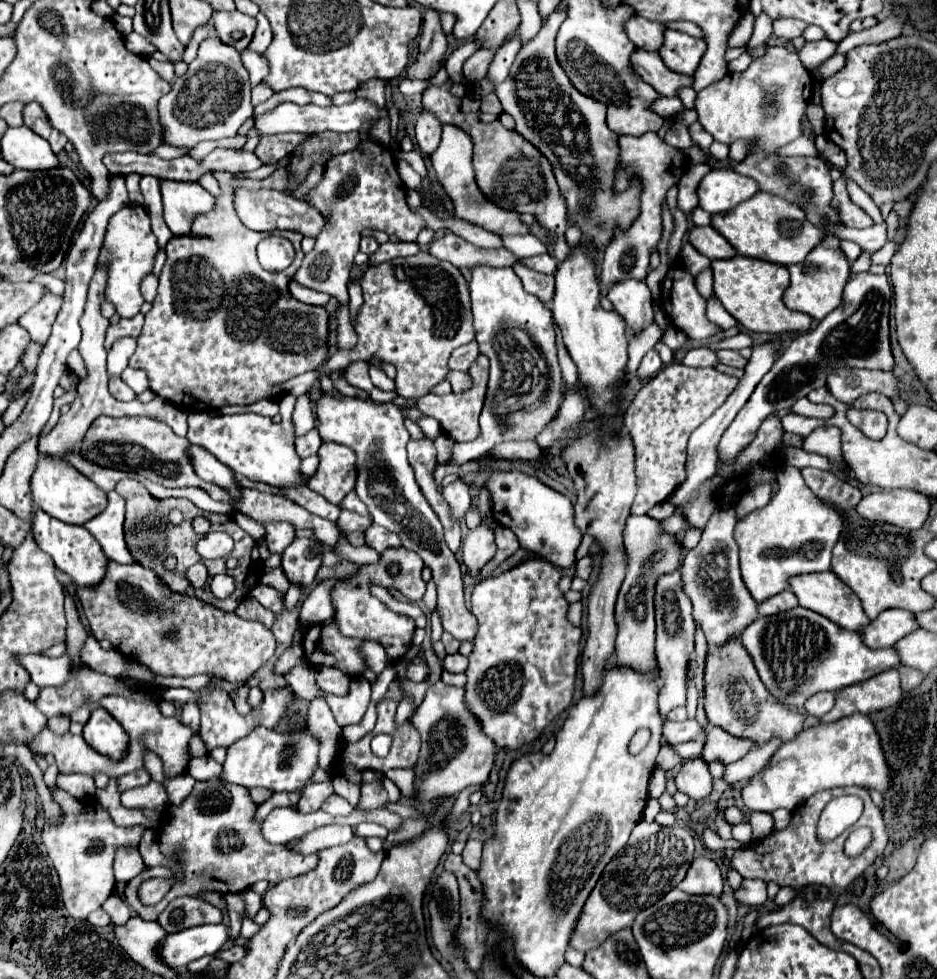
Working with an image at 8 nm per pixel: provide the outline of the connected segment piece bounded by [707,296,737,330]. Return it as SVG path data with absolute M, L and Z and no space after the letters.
M715 296L711 300L707 300L707 318L711 322L717 322L723 330L729 330L737 324L737 320L723 308L723 304Z

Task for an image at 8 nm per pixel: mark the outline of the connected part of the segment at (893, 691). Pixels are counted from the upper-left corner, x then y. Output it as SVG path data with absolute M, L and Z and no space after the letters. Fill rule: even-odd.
M897 670L881 672L879 676L839 690L833 710L827 712L821 718L821 722L833 722L855 712L869 716L873 712L891 708L893 704L899 702L899 698L901 698L899 672Z

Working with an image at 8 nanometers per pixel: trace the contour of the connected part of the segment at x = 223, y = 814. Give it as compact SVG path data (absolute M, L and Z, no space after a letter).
M209 780L197 782L193 786L193 792L185 798L181 806L173 806L165 794L165 788L157 782L149 782L141 788L131 788L121 794L121 804L125 808L153 808L161 812L163 816L163 834L157 834L159 850L163 856L173 860L173 850L183 850L181 856L181 870L183 878L173 884L171 892L155 906L143 906L137 898L137 888L147 878L171 878L173 874L169 868L159 866L147 866L139 876L135 876L127 888L125 888L125 900L129 906L145 920L157 920L157 916L165 910L165 906L179 898L179 896L191 896L199 898L205 892L215 894L237 894L245 892L249 886L253 886L259 880L267 880L271 884L277 884L287 878L297 878L301 874L311 872L319 856L303 856L297 852L287 850L285 844L269 844L261 836L261 820L255 820L257 804L253 804L249 790L245 786Z

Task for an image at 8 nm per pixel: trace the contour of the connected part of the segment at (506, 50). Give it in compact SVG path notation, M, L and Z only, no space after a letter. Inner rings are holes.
M515 36L511 42L507 42L507 44L497 52L497 56L493 58L493 62L491 62L491 66L489 66L489 72L487 72L487 76L489 76L495 84L499 84L501 80L505 80L505 78L509 76L509 68L511 68L511 64L513 64L515 54L519 52L519 48L521 48L521 42L519 42L519 36Z

